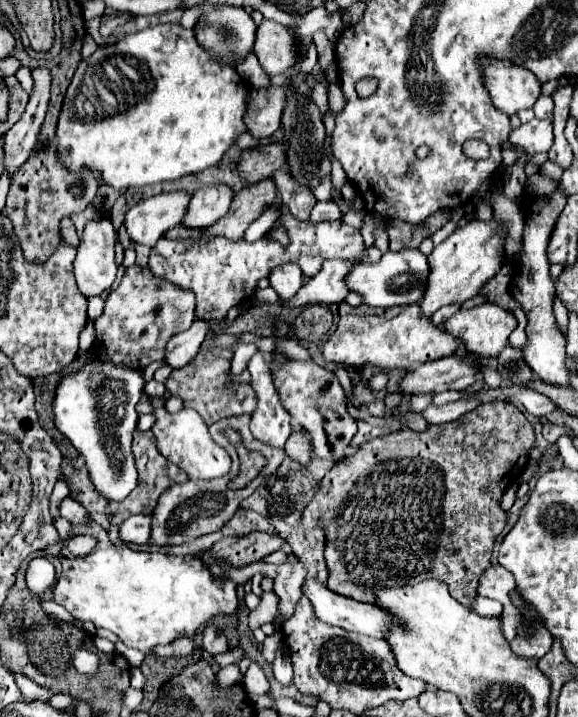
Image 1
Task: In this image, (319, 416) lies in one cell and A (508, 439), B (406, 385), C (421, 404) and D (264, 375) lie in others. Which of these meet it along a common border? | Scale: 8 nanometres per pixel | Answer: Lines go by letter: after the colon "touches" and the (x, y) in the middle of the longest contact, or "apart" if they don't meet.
A: touches (333, 465)
B: apart
C: apart
D: touches (278, 395)

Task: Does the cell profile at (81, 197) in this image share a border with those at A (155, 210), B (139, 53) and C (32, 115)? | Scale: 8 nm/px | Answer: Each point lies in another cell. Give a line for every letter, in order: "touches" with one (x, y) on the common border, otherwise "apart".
A: apart
B: touches (75, 172)
C: touches (22, 164)

